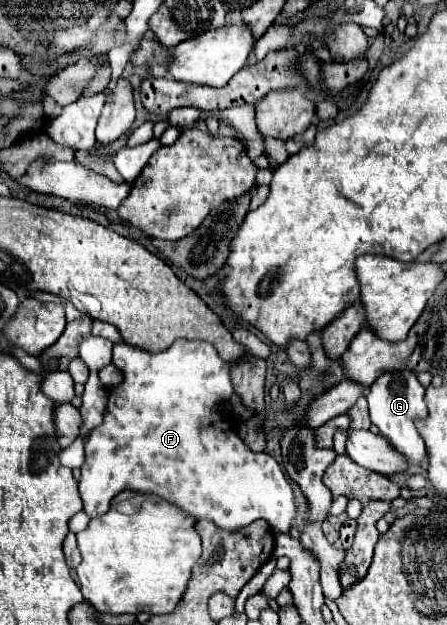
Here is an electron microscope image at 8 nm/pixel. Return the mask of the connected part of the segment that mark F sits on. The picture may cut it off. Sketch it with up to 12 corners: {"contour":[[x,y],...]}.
{"contour":[[207,341],[113,347],[85,443],[89,517],[125,489],[289,533],[295,495],[219,405]]}

